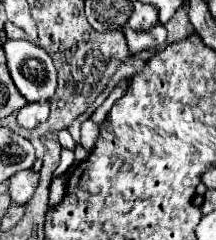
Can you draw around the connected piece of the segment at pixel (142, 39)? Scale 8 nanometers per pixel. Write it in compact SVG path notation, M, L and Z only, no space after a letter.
M160 24L154 26L152 30L148 30L148 32L136 32L136 30L130 30L130 28L124 28L122 32L126 36L130 54L138 54L138 52L144 52L144 50L158 50L158 48L164 46L164 40L166 40L166 30Z

